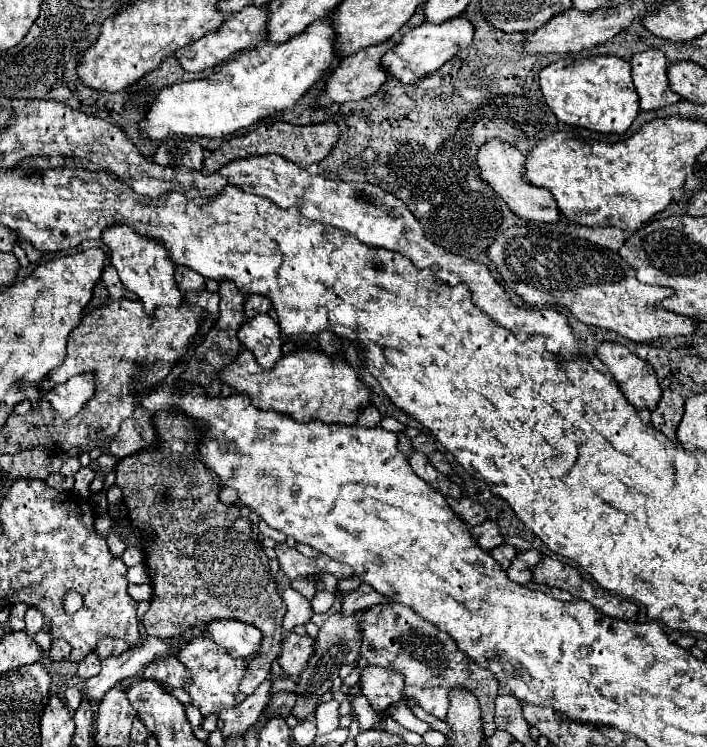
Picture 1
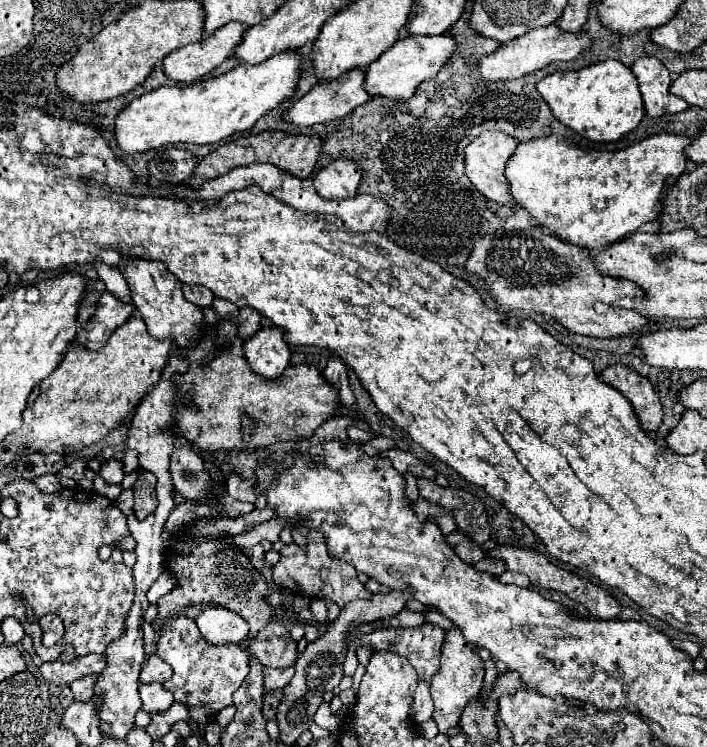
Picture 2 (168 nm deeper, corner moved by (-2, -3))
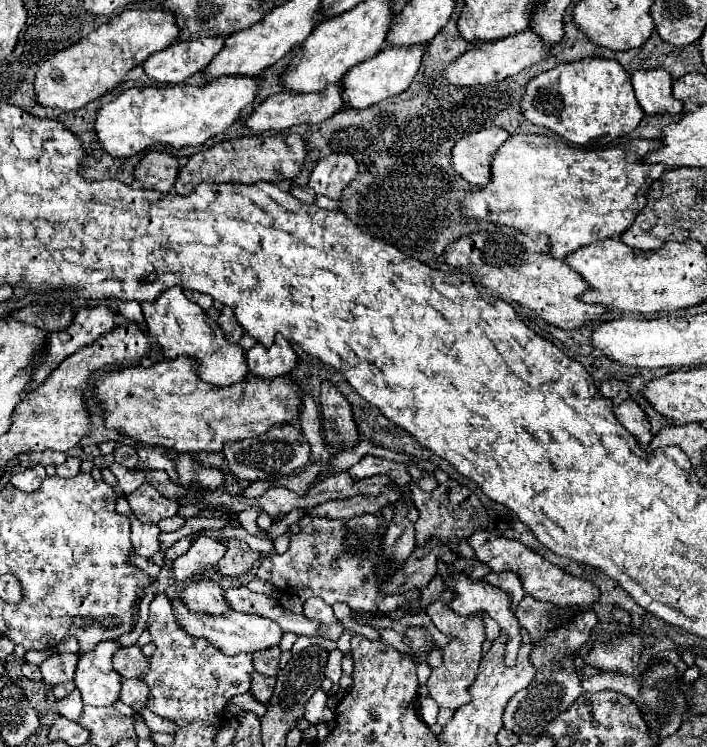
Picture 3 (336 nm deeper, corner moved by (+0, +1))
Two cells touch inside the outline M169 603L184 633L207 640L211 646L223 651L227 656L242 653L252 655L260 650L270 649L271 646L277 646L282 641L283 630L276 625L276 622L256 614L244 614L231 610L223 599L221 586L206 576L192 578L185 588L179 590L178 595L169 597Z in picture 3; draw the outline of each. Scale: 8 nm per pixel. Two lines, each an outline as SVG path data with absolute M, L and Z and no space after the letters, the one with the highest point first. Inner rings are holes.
M200 575L179 590L178 595L191 613L223 614L230 610L222 595L221 586L211 578Z
M179 595L169 597L169 603L171 603L176 621L184 633L191 637L207 640L211 646L223 651L223 654L227 656L236 656L242 653L252 655L260 650L270 649L271 646L277 646L282 641L283 630L276 625L276 622L272 622L268 618L259 617L256 614L239 613L231 609L219 615L191 613Z

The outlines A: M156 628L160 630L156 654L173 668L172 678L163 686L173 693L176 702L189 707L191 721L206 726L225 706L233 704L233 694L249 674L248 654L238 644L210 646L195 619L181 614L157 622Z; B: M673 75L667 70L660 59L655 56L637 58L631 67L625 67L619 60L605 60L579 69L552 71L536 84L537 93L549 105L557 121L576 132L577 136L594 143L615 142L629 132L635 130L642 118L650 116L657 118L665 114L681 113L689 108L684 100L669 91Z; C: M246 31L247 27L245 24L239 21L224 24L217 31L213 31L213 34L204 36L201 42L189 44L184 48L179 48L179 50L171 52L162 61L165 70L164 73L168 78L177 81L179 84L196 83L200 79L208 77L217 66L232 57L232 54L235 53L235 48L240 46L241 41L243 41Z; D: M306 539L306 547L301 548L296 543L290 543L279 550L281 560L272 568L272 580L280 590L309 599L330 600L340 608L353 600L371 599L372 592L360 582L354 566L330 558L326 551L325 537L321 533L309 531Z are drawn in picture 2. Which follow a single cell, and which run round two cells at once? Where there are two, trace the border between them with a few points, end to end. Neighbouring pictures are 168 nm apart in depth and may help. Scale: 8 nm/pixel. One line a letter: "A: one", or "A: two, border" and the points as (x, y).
A: one
B: two, border (630, 67), (636, 78), (638, 92), (642, 98), (646, 114)
C: one
D: one

